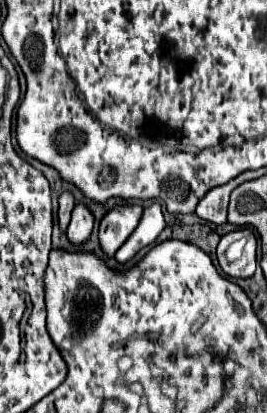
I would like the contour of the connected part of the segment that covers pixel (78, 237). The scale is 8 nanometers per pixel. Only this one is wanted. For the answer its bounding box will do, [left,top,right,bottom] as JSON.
[67,203,93,245]

